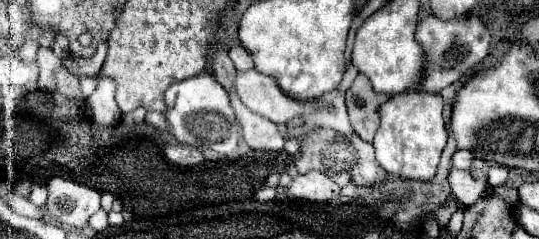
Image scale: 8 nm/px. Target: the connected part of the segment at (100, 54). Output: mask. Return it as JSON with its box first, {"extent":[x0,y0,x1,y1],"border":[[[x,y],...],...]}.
{"extent":[64,44,106,78],"border":[[[98,44],[98,50],[92,58],[82,58],[82,56],[72,56],[68,54],[64,58],[64,68],[70,70],[72,74],[76,74],[78,78],[94,78],[100,74],[102,70],[102,64],[104,64],[104,58],[106,58],[106,44]]]}

